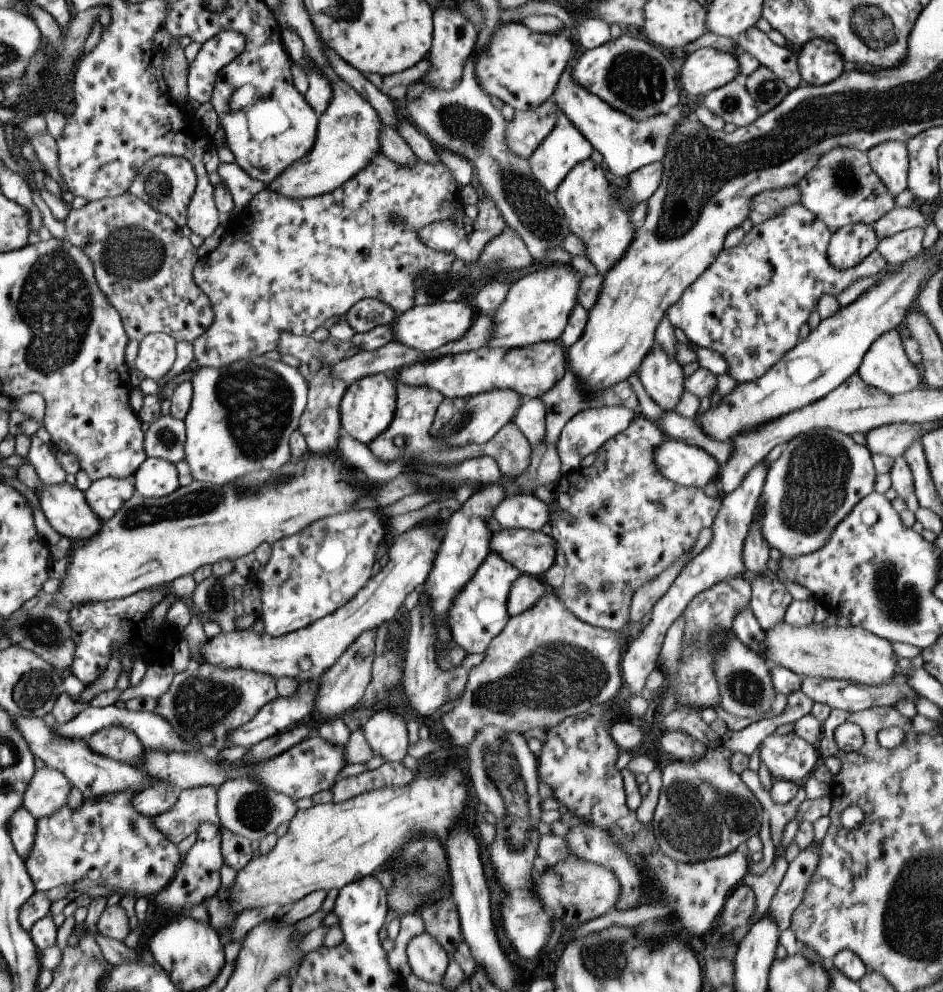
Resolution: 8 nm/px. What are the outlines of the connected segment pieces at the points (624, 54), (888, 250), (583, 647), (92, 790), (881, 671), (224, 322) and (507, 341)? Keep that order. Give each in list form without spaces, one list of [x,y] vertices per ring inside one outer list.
[[[628,34],[600,47],[586,49],[579,58],[573,59],[571,78],[578,87],[598,96],[612,109],[638,120],[672,113],[680,102],[677,73],[662,49]]]
[[[914,228],[880,239],[877,252],[886,260],[886,263],[902,265],[923,252],[924,234],[924,229]]]
[[[691,550],[659,578],[636,590],[631,601],[629,624],[621,632],[582,622],[564,607],[556,593],[550,589],[530,610],[510,617],[506,627],[490,642],[482,663],[469,671],[462,698],[444,711],[441,721],[452,738],[453,745],[460,748],[468,747],[488,726],[498,726],[508,733],[524,733],[534,728],[545,729],[548,732],[552,726],[561,724],[566,718],[587,714],[594,706],[613,700],[624,685],[623,677],[620,675],[620,662],[626,646],[630,644],[629,635],[632,627],[640,623],[644,615],[653,610],[656,602],[670,589],[682,568],[686,566],[686,562],[690,560],[687,558],[690,553]]]
[[[15,717],[13,720],[26,740],[33,757],[38,756],[45,766],[62,772],[71,785],[80,790],[86,801],[114,795],[119,791],[144,791],[158,782],[150,778],[140,767],[95,754],[87,746],[87,740],[67,740],[58,737],[55,734],[55,726],[48,727],[40,718]]]
[[[783,621],[764,632],[767,648],[764,660],[771,667],[779,665],[799,676],[843,679],[867,686],[893,682],[896,675],[899,660],[895,656],[893,644],[861,627],[842,628],[834,625],[830,628],[813,622],[803,628],[795,628]]]
[[[382,152],[349,182],[323,196],[292,199],[265,187],[250,200],[250,203],[243,212],[230,219],[230,225],[226,228],[226,233],[218,248],[206,254],[205,257],[198,258],[197,264],[194,266],[194,283],[202,290],[203,294],[206,294],[211,303],[213,324],[199,338],[192,342],[194,347],[193,366],[222,369],[228,366],[228,364],[232,365],[242,360],[262,357],[265,353],[277,348],[283,333],[311,337],[327,320],[336,318],[336,316],[346,315],[363,299],[377,299],[384,302],[395,311],[396,317],[411,310],[417,304],[415,283],[423,274],[423,271],[436,275],[446,273],[452,269],[455,261],[454,254],[448,251],[440,252],[426,247],[424,242],[418,237],[419,231],[425,228],[426,224],[433,224],[450,218],[456,202],[462,203],[462,189],[462,185],[455,180],[442,162],[430,165],[417,158],[417,164],[413,168],[405,168],[397,166],[394,162],[386,159]]]
[[[556,263],[524,276],[509,288],[504,303],[493,316],[493,338],[488,347],[518,349],[535,343],[558,341],[578,303],[578,292],[584,274],[568,265]]]

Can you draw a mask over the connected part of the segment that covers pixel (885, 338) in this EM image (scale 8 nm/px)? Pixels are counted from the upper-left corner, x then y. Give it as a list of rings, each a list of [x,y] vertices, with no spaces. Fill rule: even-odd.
[[[890,330],[880,336],[877,342],[866,352],[858,374],[862,381],[888,395],[896,396],[918,389],[923,380],[922,369],[914,365],[905,354],[900,330]]]

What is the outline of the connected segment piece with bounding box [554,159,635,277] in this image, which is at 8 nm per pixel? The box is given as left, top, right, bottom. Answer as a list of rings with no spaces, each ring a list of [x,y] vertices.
[[[587,159],[569,171],[554,194],[559,206],[564,210],[570,233],[583,243],[585,256],[604,277],[626,254],[635,236],[635,227],[630,222],[630,214],[615,199],[614,184],[606,180],[600,165]]]

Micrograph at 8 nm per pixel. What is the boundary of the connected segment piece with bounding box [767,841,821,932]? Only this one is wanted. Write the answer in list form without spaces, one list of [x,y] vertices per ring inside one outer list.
[[[813,844],[801,851],[789,866],[786,875],[778,886],[775,898],[770,902],[767,914],[782,932],[791,926],[794,910],[802,902],[803,893],[817,870],[821,844]]]

